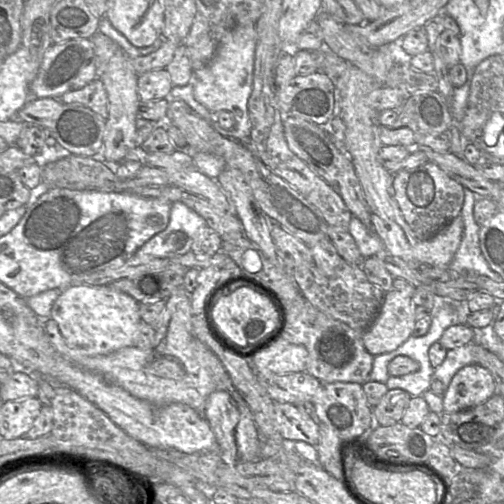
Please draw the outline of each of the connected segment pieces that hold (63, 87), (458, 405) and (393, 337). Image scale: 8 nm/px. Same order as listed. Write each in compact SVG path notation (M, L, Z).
M72 39L53 44L45 53L39 71L30 84L30 94L37 98L59 98L97 79L94 47L91 39Z
M479 364L461 368L446 388L442 400L446 413L459 412L478 406L496 393L491 373Z
M413 287L385 293L382 305L370 326L362 332L365 349L372 356L396 350L409 337L415 325L411 297Z

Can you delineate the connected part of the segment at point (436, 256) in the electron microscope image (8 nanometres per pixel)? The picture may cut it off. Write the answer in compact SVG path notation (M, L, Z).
M458 216L432 238L418 240L413 247L414 260L438 268L448 268L459 248L462 234L463 222Z

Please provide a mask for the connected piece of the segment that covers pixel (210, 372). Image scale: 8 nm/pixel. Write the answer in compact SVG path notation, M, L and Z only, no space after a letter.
M189 268L183 285L165 300L164 318L149 349L130 346L106 355L90 354L70 346L51 318L43 320L45 334L59 354L81 368L99 373L132 396L151 404L186 404L203 415L205 403L213 392L232 391L234 386L217 356L193 335L189 299L197 286L198 275L199 269Z

